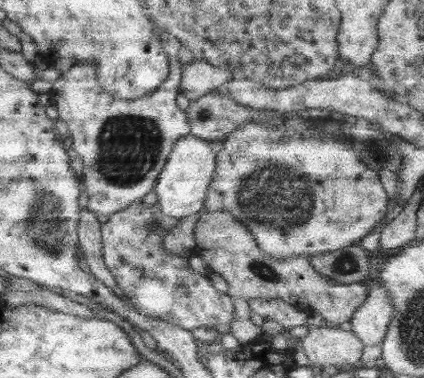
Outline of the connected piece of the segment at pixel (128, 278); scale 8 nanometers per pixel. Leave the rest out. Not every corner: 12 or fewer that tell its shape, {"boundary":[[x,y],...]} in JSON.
{"boundary":[[159,202],[103,224],[106,263],[143,314],[231,325],[233,297],[166,249]]}

